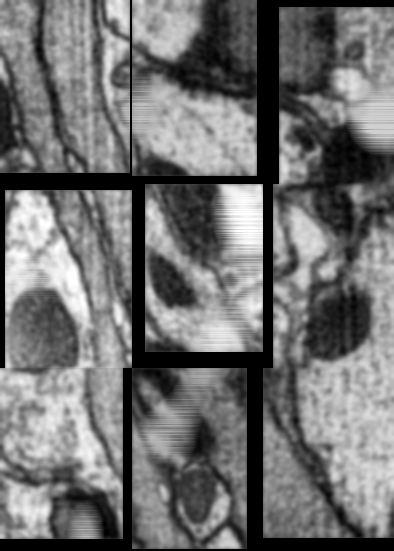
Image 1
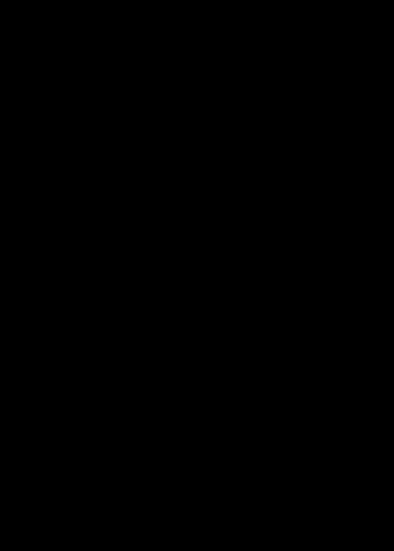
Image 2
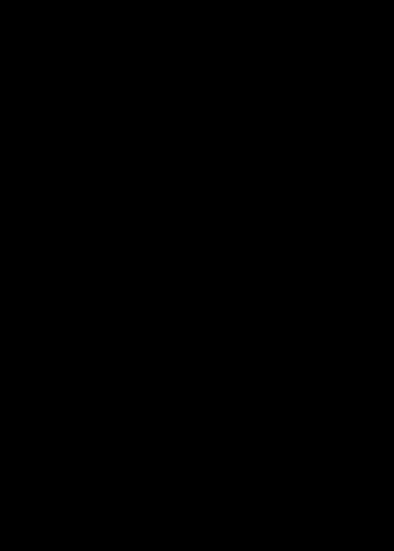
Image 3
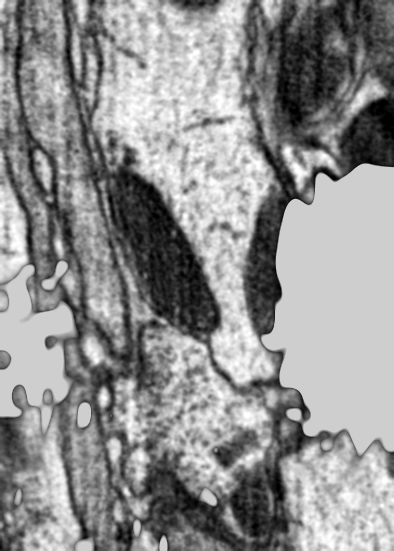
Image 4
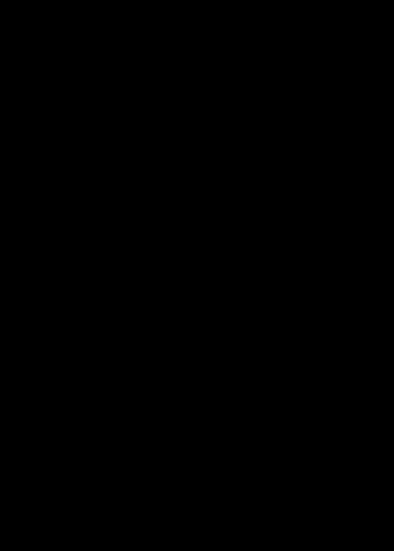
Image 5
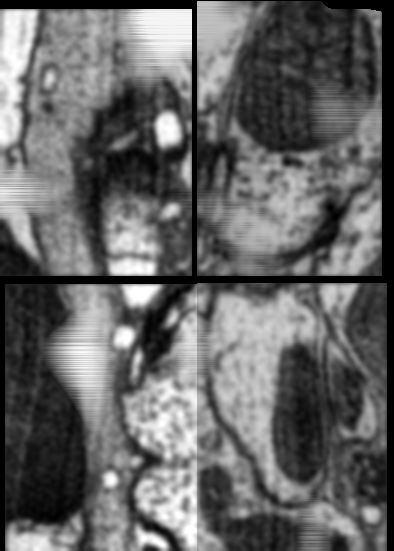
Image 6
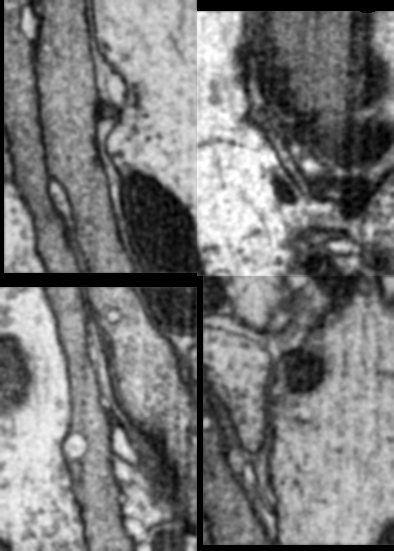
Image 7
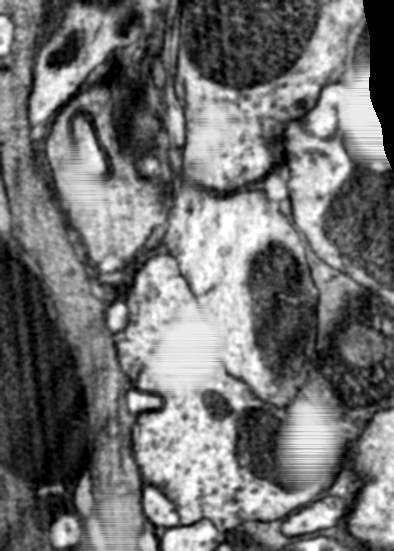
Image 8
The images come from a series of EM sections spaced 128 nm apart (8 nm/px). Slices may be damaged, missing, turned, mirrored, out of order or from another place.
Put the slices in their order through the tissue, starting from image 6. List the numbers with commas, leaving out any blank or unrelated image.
6, 8, 4, 7, 1

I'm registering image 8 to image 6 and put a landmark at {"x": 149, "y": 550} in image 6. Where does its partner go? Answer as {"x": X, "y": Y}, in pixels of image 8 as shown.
{"x": 152, "y": 491}

